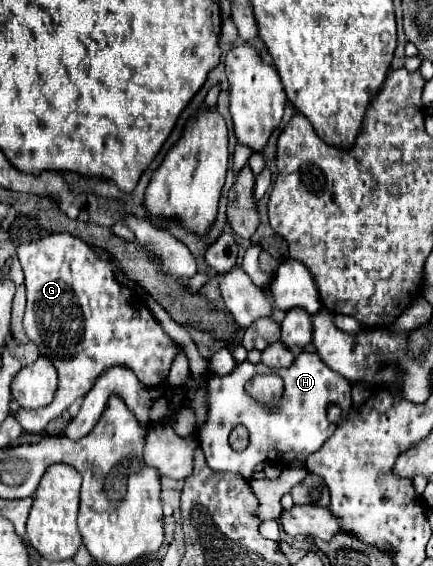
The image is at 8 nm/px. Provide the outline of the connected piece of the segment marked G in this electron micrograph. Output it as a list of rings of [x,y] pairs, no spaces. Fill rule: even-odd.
[[[51,233],[45,239],[21,243],[17,247],[17,255],[25,273],[25,285],[27,285],[27,309],[23,317],[23,327],[33,341],[41,355],[47,357],[57,373],[59,373],[59,389],[49,407],[29,411],[29,409],[17,409],[17,419],[21,421],[21,427],[27,433],[41,433],[47,423],[55,417],[59,417],[65,409],[71,407],[73,401],[79,397],[85,397],[85,393],[93,387],[93,381],[99,373],[103,373],[107,367],[113,365],[127,365],[131,367],[137,377],[147,385],[159,385],[169,375],[169,365],[175,357],[175,343],[173,339],[163,331],[159,321],[149,311],[143,295],[137,295],[133,287],[123,287],[117,279],[111,267],[97,259],[97,255],[91,251],[91,247],[69,235],[69,233]]]

